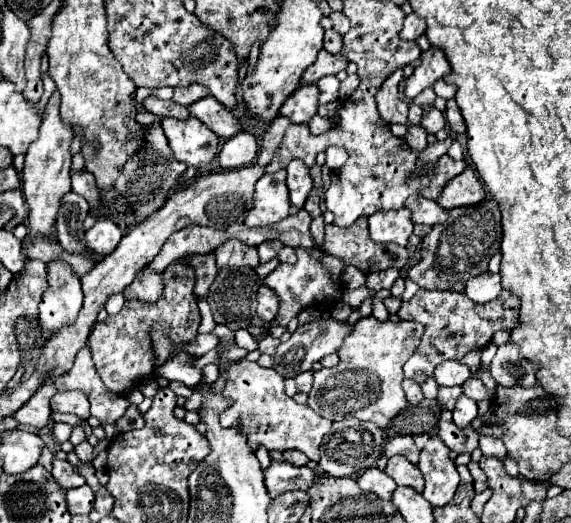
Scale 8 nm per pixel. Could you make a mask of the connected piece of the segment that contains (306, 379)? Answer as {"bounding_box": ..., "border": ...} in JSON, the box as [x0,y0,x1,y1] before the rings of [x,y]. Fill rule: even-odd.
{"bounding_box":[294,371,314,393],"border":[[[306,371],[306,373],[300,373],[298,377],[294,377],[296,387],[298,387],[300,393],[308,393],[312,389],[312,375],[314,375],[312,371]]]}

